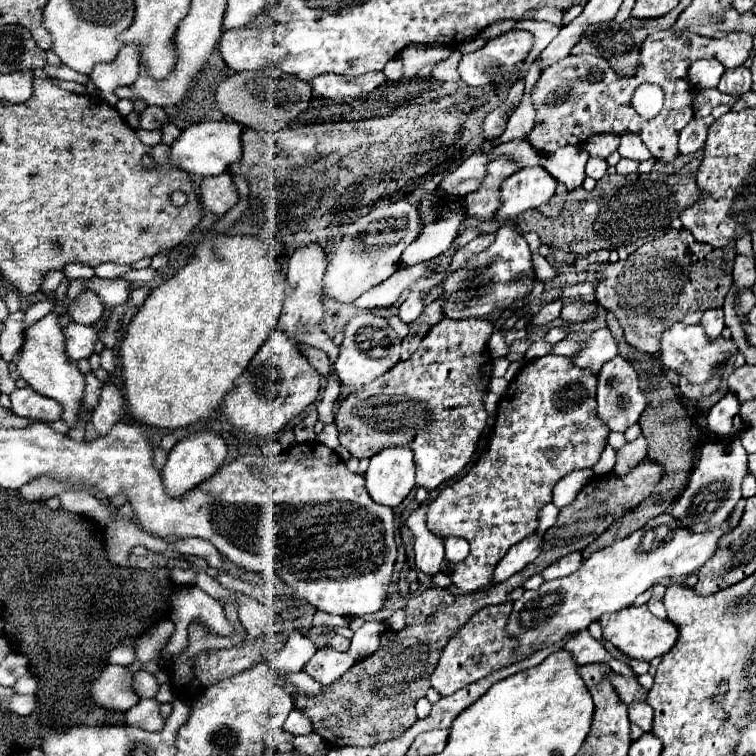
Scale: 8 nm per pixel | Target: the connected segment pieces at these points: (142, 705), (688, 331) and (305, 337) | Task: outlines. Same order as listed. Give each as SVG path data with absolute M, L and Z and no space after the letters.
M141 698L137 706L125 712L125 724L129 726L141 726L145 730L157 732L165 726L165 720L161 718L161 710L157 700L153 698Z
M675 322L669 330L663 332L661 338L661 362L665 370L675 370L677 374L685 376L691 384L705 384L717 372L717 368L729 360L729 356L737 352L737 344L731 338L715 338L711 340L705 336L701 326L687 326L683 322Z
M313 330L313 334L299 334L299 336L295 336L295 338L297 338L297 340L301 340L301 342L307 342L307 344L311 344L311 346L317 346L317 348L325 350L331 362L335 362L335 360L337 360L339 346L337 346L337 344L335 344L327 334L319 332L319 330Z

